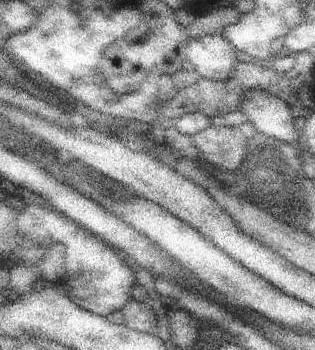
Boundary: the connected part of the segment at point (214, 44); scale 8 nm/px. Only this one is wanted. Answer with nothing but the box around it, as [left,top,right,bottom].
[187,34,239,81]

